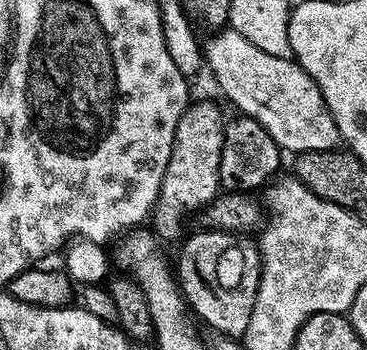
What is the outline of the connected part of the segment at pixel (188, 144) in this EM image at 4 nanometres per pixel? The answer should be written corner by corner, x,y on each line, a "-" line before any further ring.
202,100
191,103
176,126
176,138
164,178
160,182
160,194
152,213
152,231
159,241
183,239
182,227
186,224
190,212
211,204
220,191
220,150
222,149
222,130
224,115
214,104

